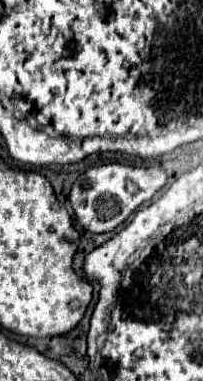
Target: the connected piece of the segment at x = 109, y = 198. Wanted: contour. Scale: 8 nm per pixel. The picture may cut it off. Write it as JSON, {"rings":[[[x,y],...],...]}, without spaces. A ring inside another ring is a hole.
{"rings":[[[106,163],[86,169],[70,191],[78,223],[92,233],[114,231],[122,225],[142,203],[150,201],[166,185],[166,173],[160,167],[132,167],[122,163]]]}

